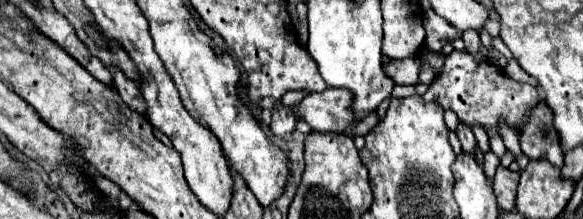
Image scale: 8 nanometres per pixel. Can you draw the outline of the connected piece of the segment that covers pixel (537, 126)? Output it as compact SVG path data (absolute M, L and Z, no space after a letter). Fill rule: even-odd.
M543 100L531 112L531 120L523 126L519 140L521 150L529 160L545 158L557 168L563 166L563 152L559 146L559 136L553 128L553 114Z

